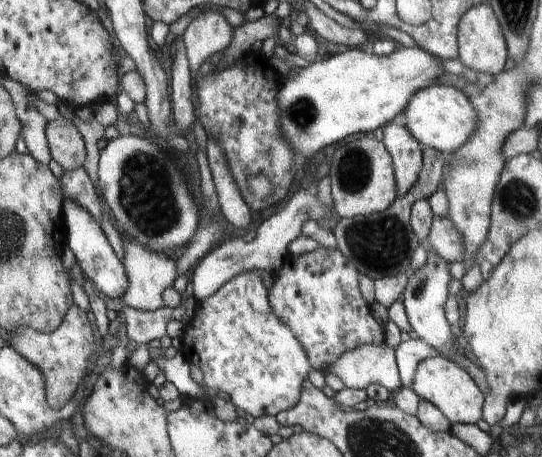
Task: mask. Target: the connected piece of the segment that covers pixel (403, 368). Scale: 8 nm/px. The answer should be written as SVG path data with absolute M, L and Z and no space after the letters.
M420 338L400 343L395 349L395 357L397 367L399 368L402 387L412 390L412 379L414 379L416 365L426 358L438 356L442 357L436 349L432 349L430 345L424 343Z

